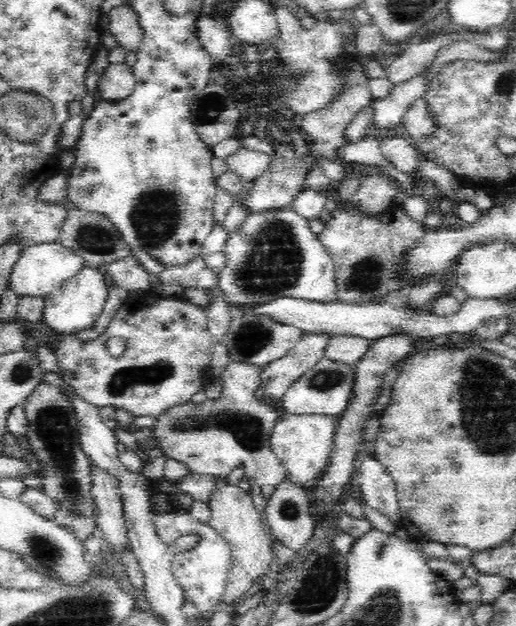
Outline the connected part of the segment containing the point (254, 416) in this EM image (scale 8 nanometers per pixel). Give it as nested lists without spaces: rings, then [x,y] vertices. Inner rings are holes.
[[[230,359],[222,376],[223,391],[217,401],[203,401],[195,405],[191,400],[186,403],[172,405],[164,409],[159,415],[153,415],[157,419],[155,427],[151,428],[153,438],[151,440],[159,443],[159,449],[163,451],[168,460],[177,460],[185,466],[189,473],[201,473],[201,475],[214,475],[217,481],[225,480],[231,472],[243,471],[243,477],[251,485],[279,485],[285,481],[287,474],[279,458],[271,450],[269,437],[271,429],[278,419],[277,409],[261,399],[259,387],[259,375],[261,366],[251,365],[247,361],[233,361]]]

